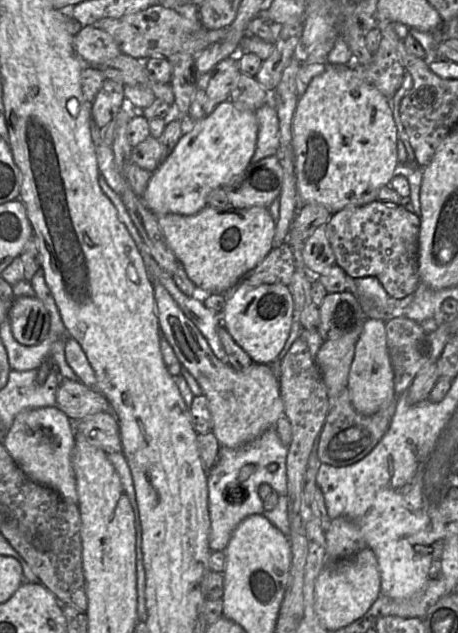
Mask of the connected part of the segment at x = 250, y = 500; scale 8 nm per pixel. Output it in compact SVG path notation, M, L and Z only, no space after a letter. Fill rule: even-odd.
M274 428L265 430L257 438L245 443L244 445L232 449L220 446L217 459L214 465L207 471L207 489L208 489L208 512L210 519L209 529L209 547L211 551L224 551L227 547L233 531L238 524L247 516L253 514L262 514L263 502L258 495L258 487L262 483L267 483L274 492L279 495L287 495L287 474L286 459L288 454L288 445L284 445ZM269 463L276 463L277 469L270 472L267 469Z

